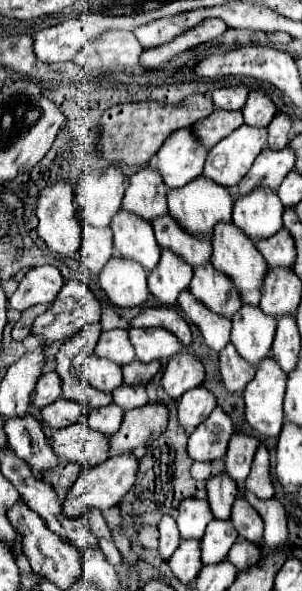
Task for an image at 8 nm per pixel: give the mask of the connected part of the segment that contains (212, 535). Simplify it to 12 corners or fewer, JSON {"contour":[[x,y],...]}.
{"contour":[[213,519],[201,539],[203,565],[225,561],[239,539],[231,521]]}

